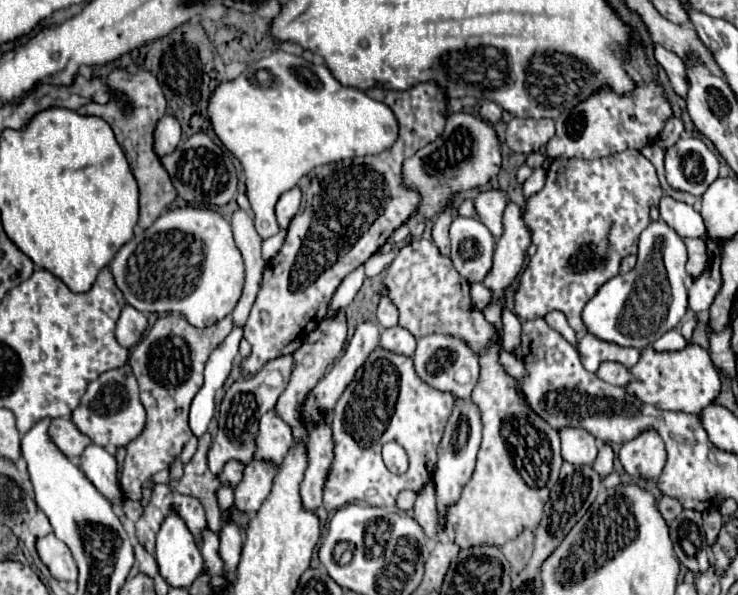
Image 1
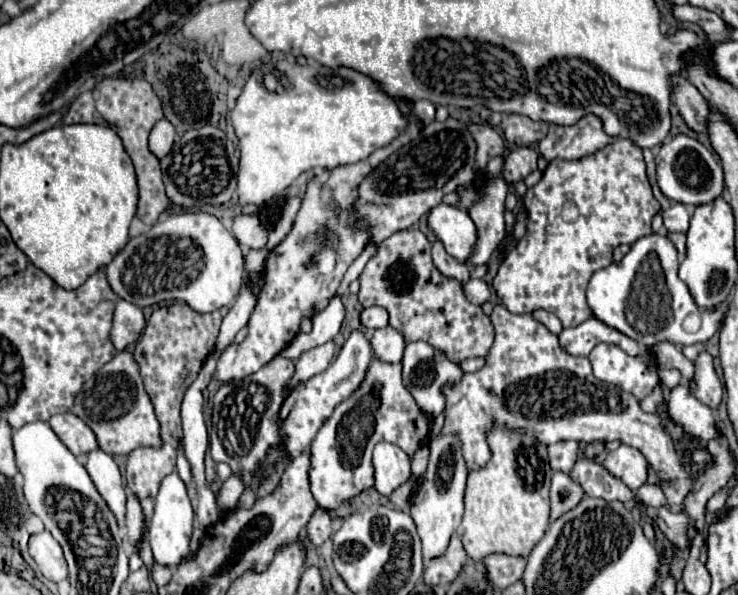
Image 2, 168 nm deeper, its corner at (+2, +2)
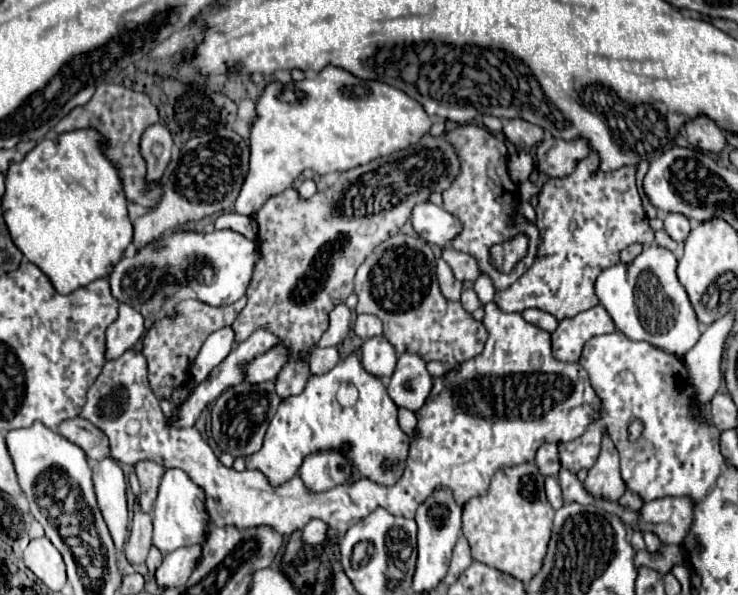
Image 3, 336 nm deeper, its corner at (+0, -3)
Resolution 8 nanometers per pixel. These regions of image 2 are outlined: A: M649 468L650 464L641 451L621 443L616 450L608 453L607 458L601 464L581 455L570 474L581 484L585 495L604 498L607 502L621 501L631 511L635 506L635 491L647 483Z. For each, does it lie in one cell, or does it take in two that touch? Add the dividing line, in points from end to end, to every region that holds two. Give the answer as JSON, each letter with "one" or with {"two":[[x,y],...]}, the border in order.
{"A":{"two":[[602,465],[618,478],[634,492]]}}

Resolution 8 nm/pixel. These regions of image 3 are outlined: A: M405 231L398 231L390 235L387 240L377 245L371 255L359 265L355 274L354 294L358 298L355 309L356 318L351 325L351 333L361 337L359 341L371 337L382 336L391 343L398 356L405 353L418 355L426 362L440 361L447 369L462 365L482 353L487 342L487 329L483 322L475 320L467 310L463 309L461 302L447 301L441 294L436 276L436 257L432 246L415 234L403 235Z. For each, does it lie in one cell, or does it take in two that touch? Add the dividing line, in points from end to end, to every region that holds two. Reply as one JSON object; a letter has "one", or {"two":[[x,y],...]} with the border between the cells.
{"A":{"two":[[356,314],[374,314],[381,321],[382,335]]}}

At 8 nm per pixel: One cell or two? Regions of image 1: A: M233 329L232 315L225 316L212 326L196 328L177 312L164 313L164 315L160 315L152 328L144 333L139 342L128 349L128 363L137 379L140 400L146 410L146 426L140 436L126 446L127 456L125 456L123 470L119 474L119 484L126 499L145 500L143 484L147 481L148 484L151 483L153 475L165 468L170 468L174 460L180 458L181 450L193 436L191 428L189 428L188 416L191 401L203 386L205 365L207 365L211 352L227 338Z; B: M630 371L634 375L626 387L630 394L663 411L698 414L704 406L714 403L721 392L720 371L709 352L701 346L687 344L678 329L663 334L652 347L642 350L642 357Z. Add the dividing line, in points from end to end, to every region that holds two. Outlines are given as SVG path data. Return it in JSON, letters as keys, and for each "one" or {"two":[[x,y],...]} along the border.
{"A":"one","B":{"two":[[687,344],[672,352],[659,352],[652,346]]}}

